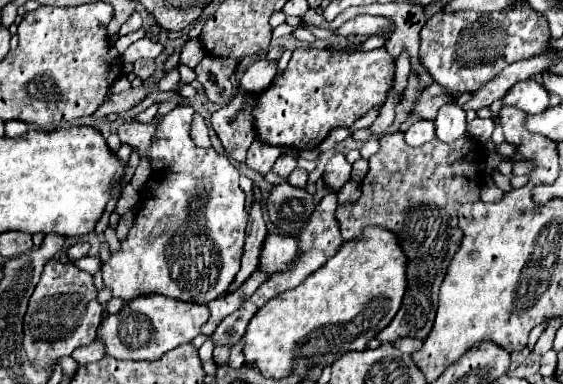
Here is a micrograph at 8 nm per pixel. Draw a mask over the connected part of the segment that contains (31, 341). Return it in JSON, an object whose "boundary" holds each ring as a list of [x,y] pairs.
{"boundary":[[[52,258],[40,276],[24,316],[24,352],[36,368],[54,368],[60,356],[70,356],[78,346],[96,338],[104,308],[96,300],[92,274],[78,270],[74,264],[62,264]]]}

